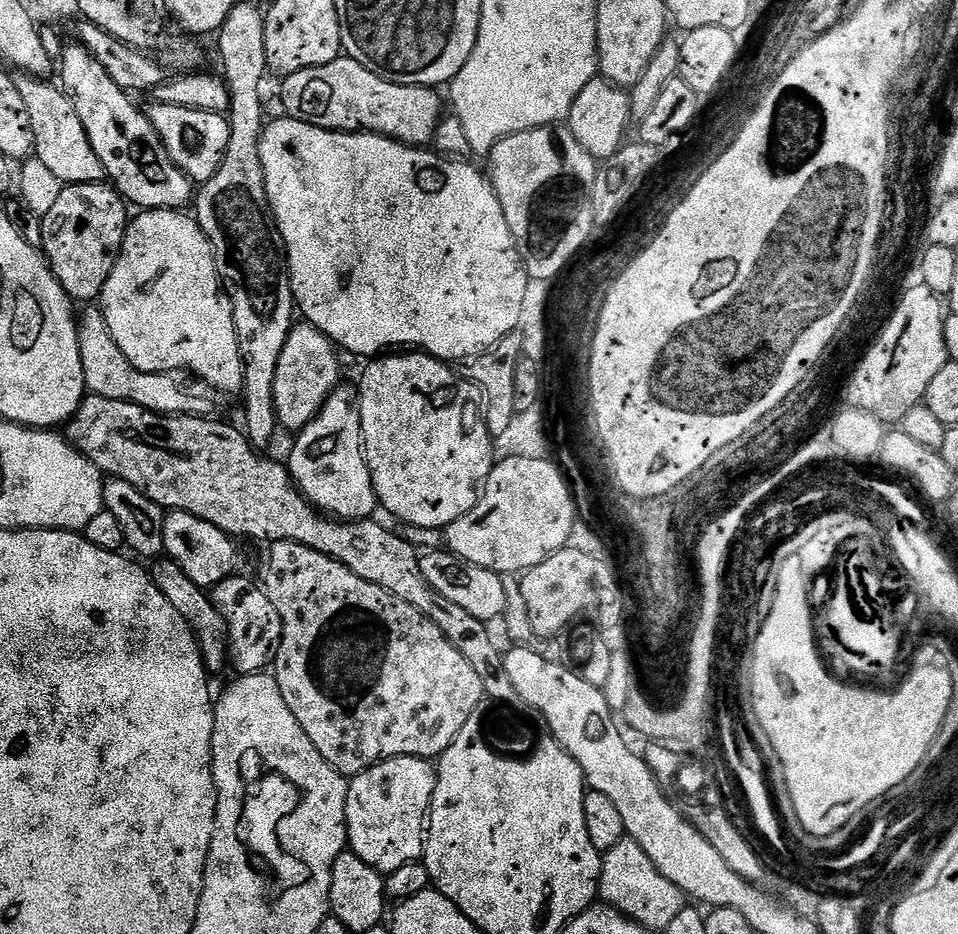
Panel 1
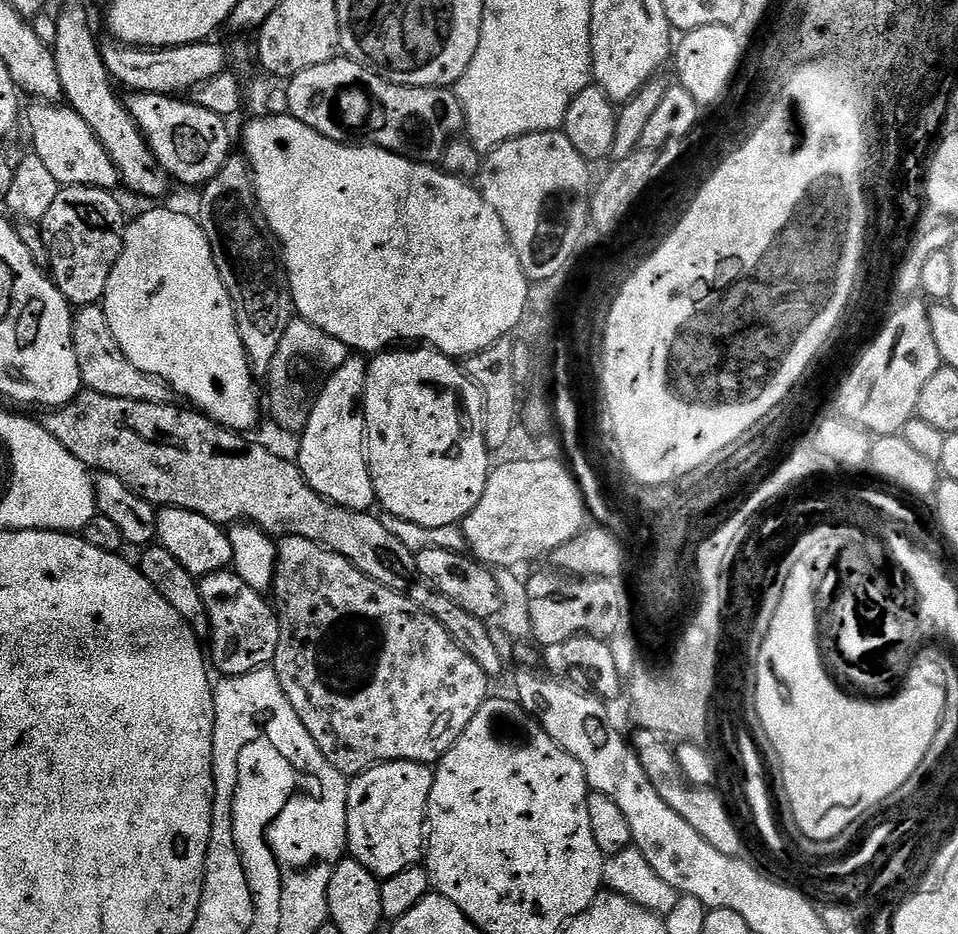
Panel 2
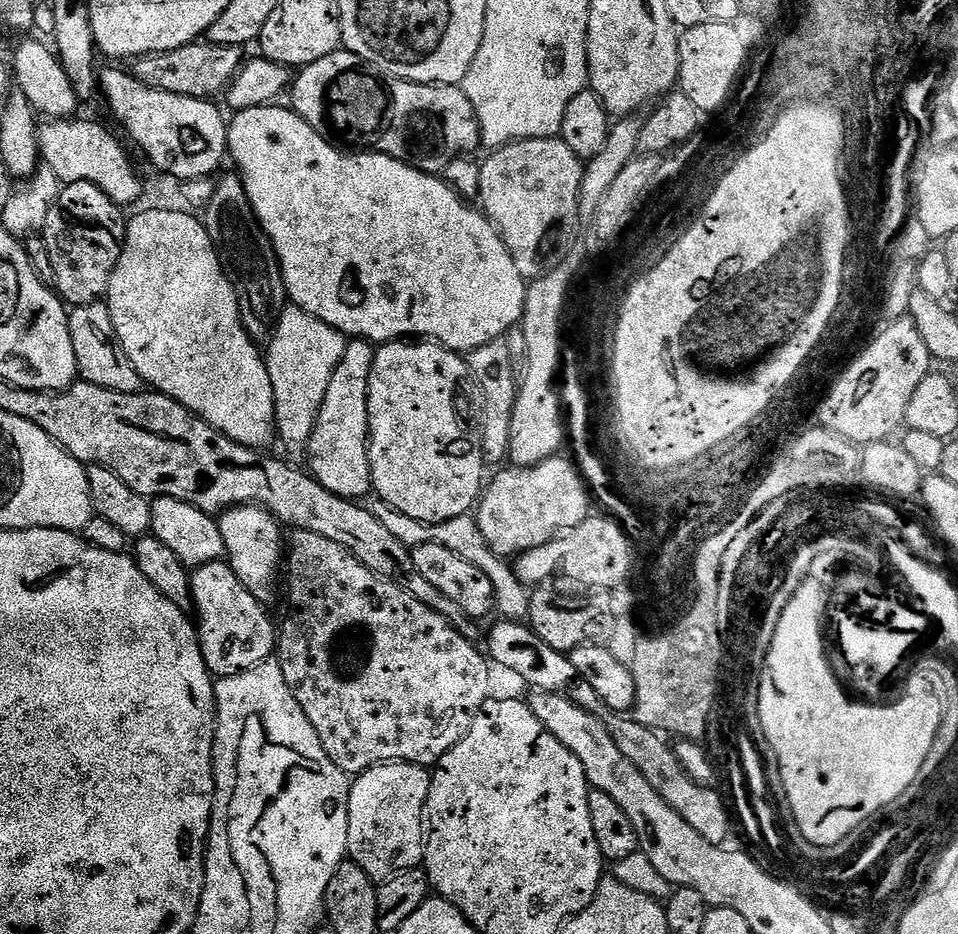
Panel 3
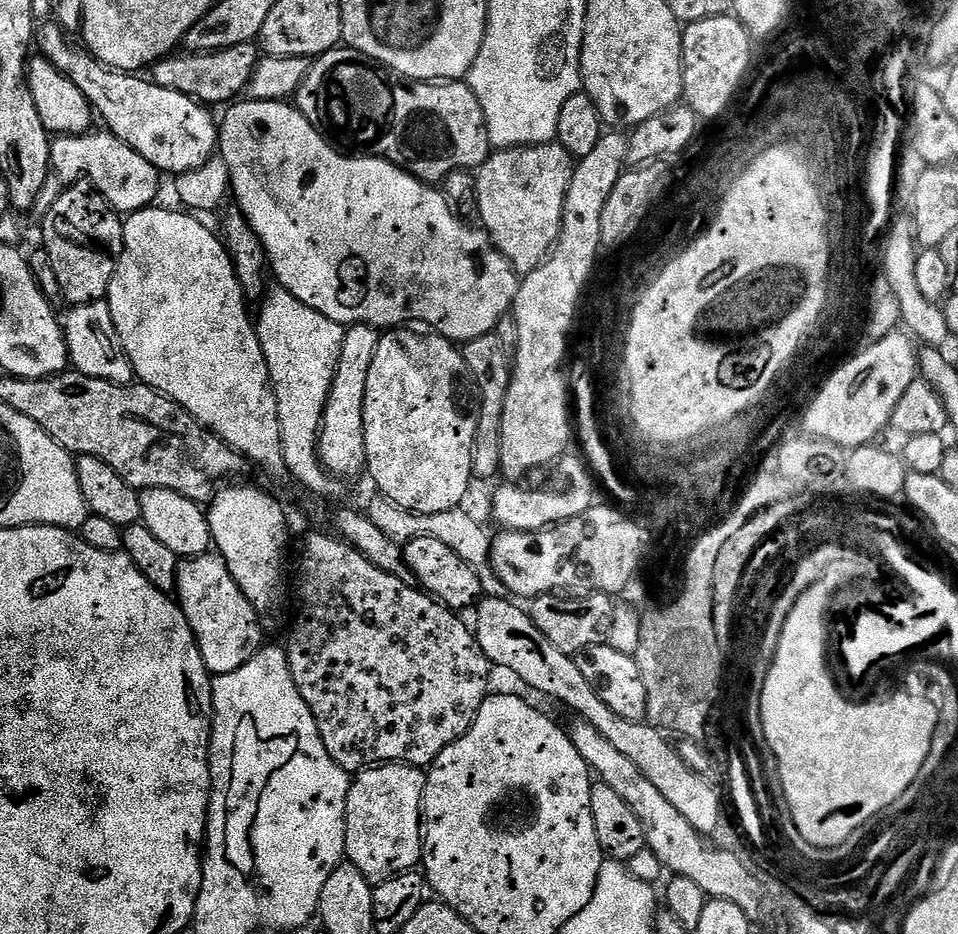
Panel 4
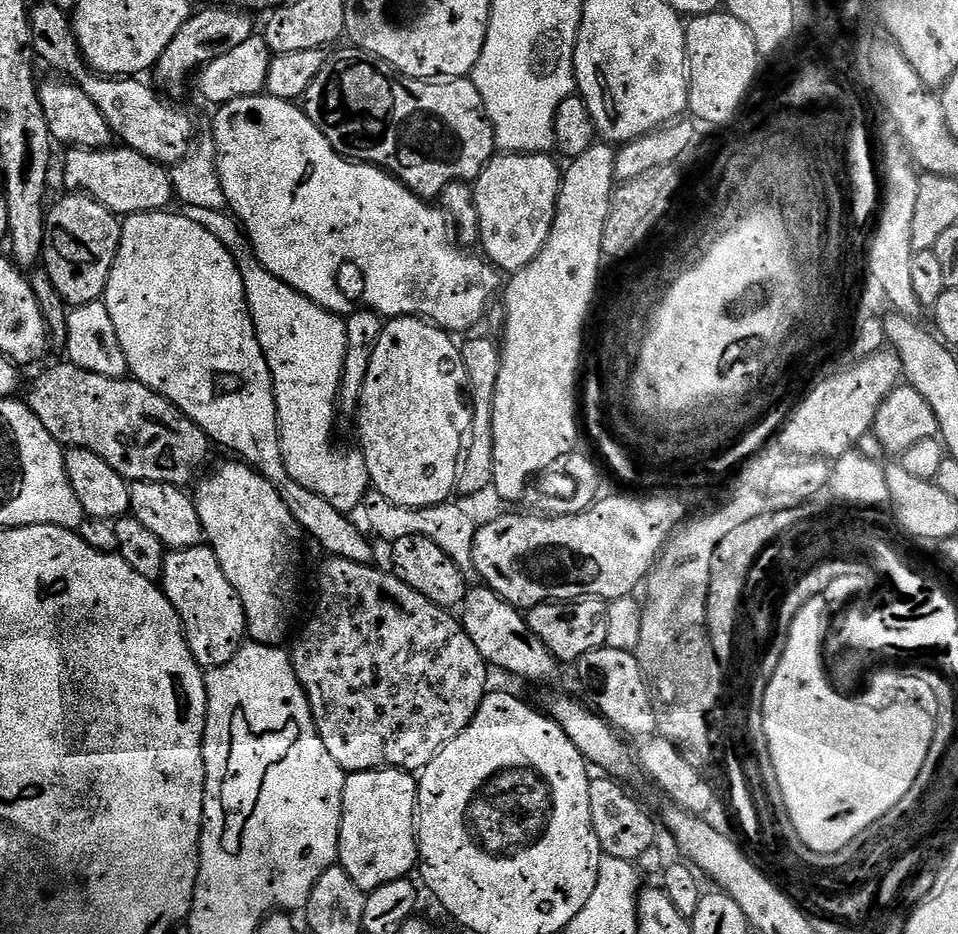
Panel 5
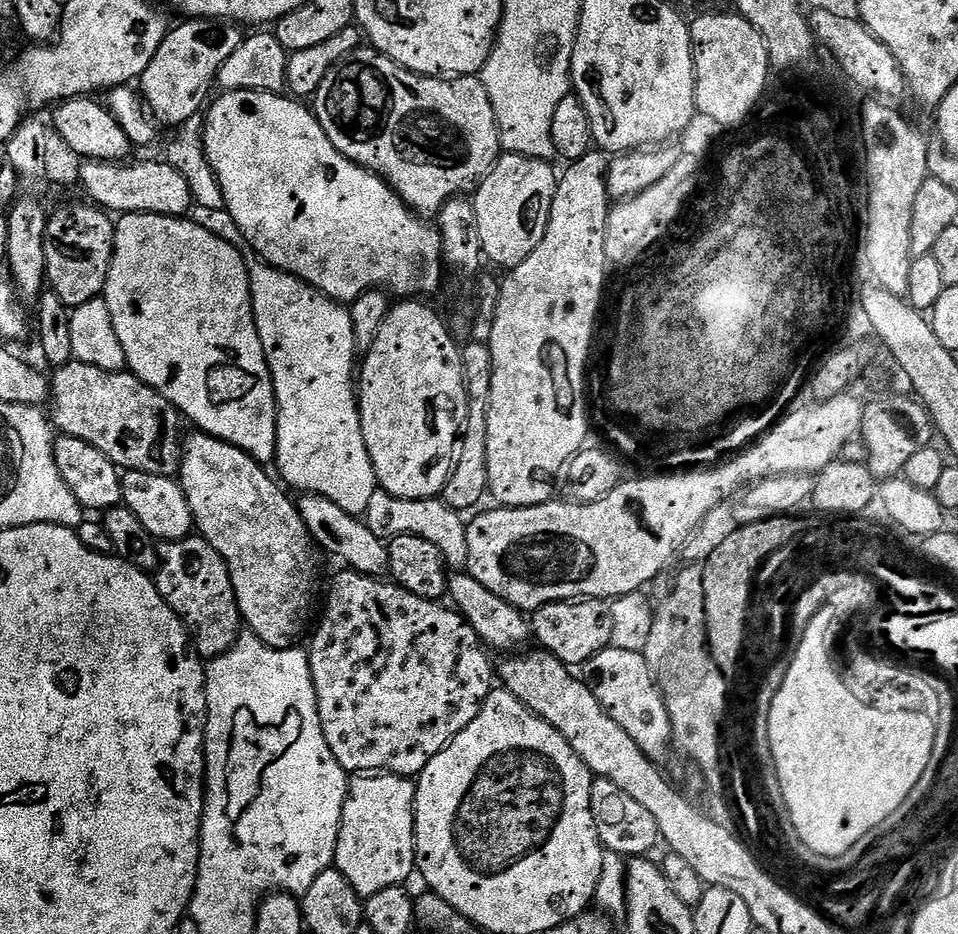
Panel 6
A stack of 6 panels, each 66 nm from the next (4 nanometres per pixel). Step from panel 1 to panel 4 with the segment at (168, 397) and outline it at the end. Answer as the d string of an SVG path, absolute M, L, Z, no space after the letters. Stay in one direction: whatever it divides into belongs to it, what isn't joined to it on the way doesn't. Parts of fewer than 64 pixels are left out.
M107 299L89 304L78 304L71 309L68 317L63 317L64 341L68 347L68 359L75 371L90 378L102 378L115 384L133 383L132 363L118 338L114 318L110 318L110 306Z

